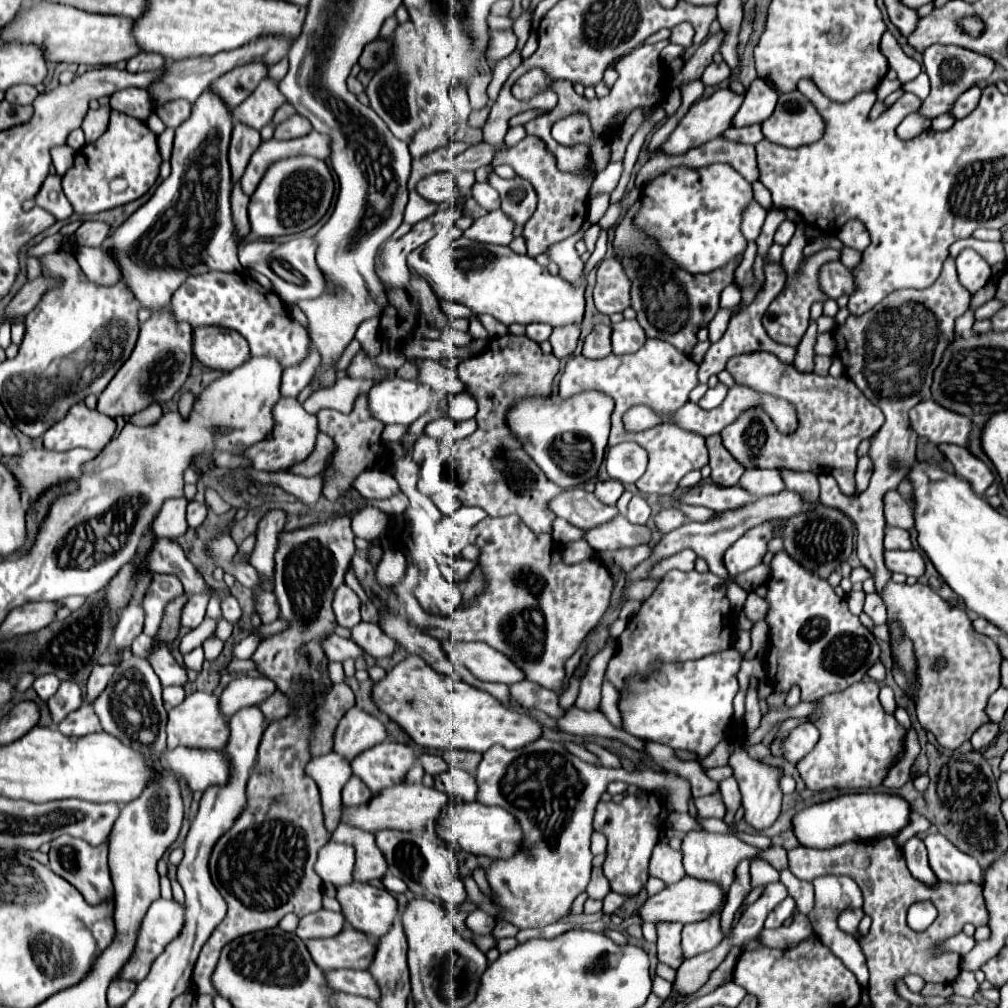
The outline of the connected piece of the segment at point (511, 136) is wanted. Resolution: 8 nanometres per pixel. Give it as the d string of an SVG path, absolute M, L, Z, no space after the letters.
M519 125L508 130L504 141L511 147L518 144L518 142L520 142L520 138L524 138L524 136L526 136L526 130L524 130L523 125Z

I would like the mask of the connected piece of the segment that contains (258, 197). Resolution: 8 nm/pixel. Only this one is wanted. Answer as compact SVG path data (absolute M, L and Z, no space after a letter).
M296 156L274 162L256 192L250 196L248 218L250 238L276 238L286 234L298 234L314 226L330 208L334 194L334 182L328 166L312 156Z

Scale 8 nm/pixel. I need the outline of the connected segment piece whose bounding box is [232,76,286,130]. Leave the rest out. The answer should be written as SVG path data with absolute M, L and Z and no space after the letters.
M264 78L260 86L244 100L240 106L232 110L232 120L240 122L244 126L250 126L254 130L260 130L262 126L272 122L274 112L286 102L286 98L280 94L278 84L272 78Z

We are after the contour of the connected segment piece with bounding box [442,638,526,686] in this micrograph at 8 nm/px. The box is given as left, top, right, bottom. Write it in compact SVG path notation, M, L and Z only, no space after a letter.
M452 638L442 646L446 648L446 652L454 650L460 662L480 680L504 682L510 686L526 678L526 674L506 654L500 654L484 642L456 642Z

